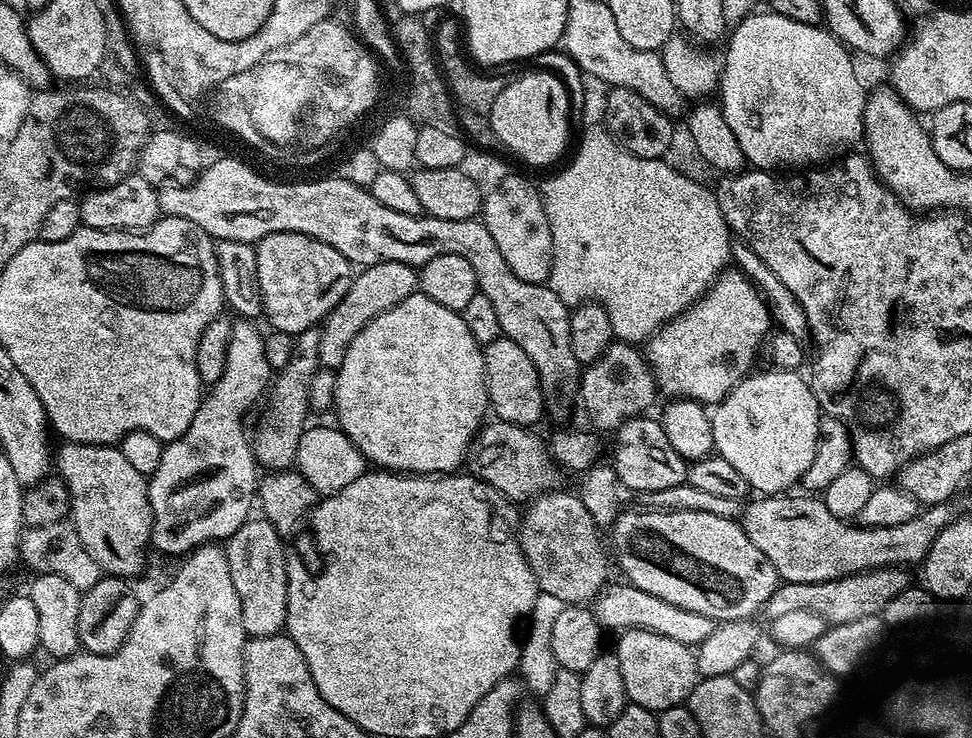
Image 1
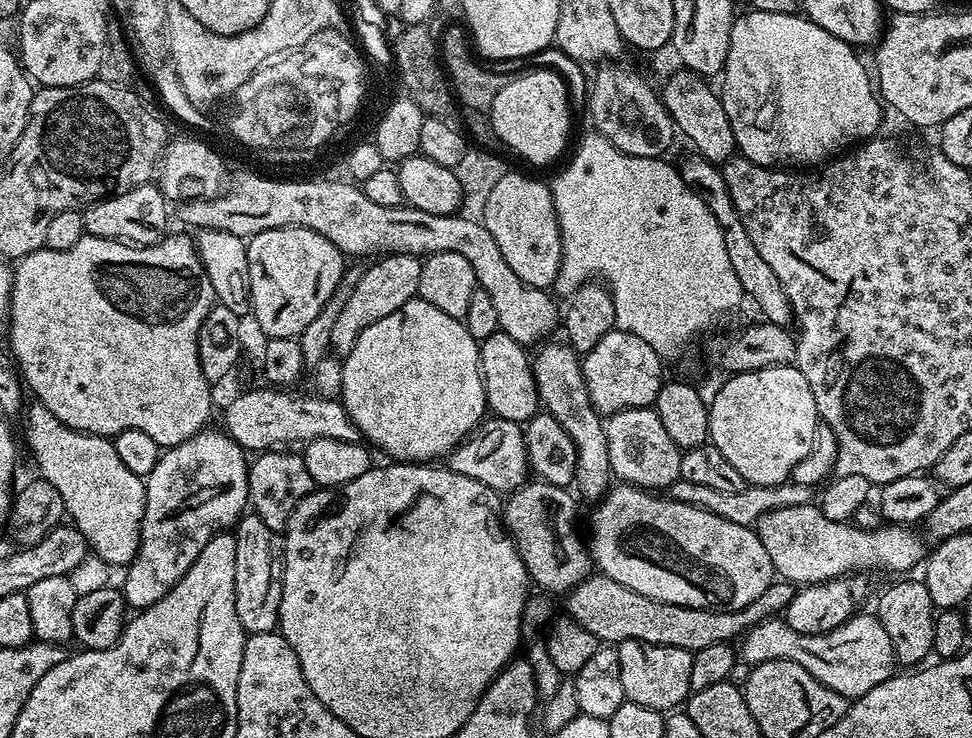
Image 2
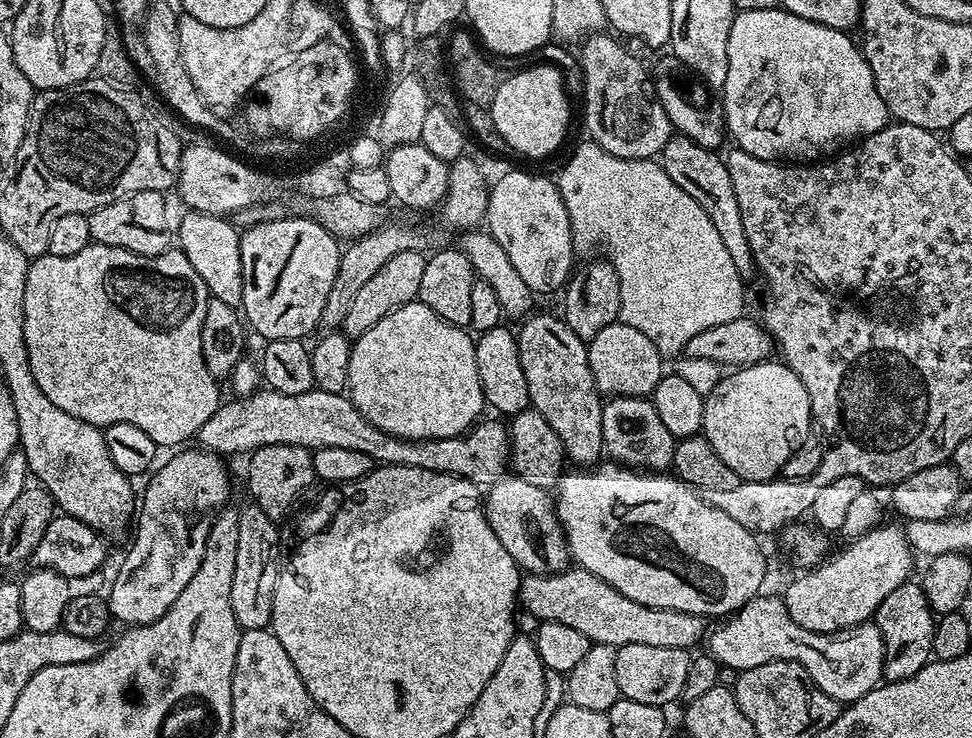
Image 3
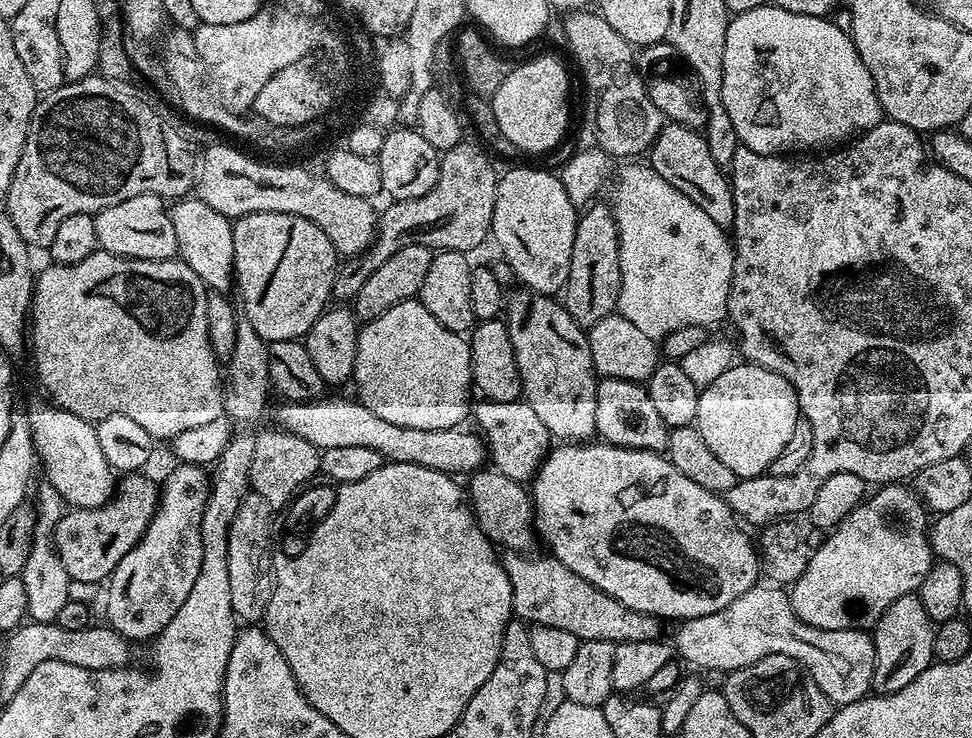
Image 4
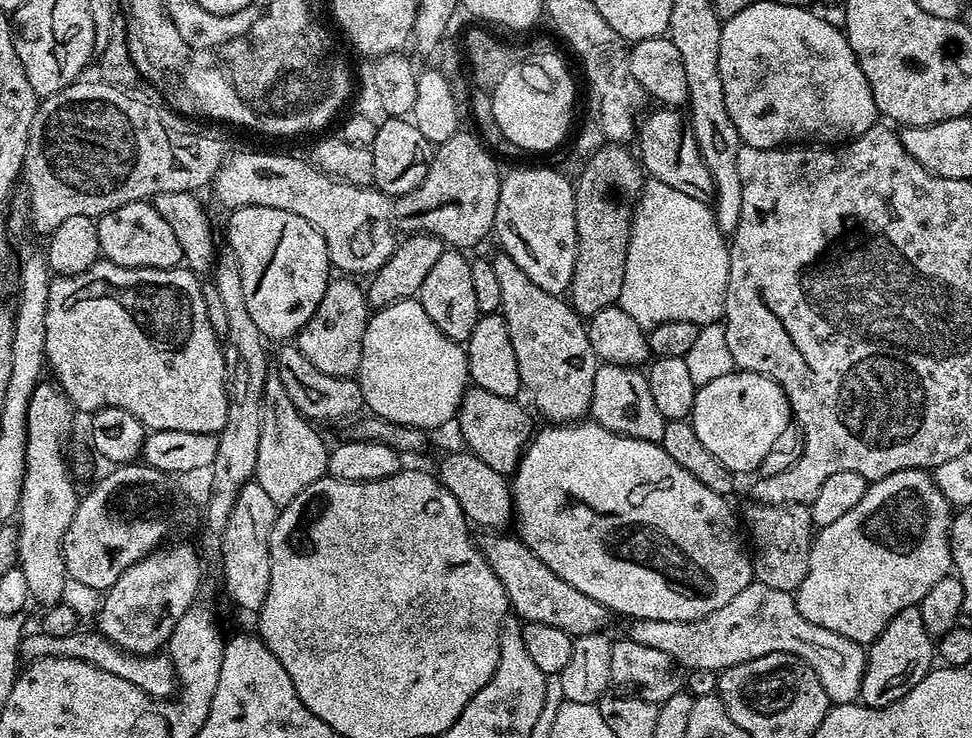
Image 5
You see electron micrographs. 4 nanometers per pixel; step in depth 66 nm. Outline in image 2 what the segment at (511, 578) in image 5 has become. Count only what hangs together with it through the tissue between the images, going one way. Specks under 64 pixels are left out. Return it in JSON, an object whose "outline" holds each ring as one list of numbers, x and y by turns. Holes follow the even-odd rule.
{"outline":[[589,574,581,584,567,593,567,615,608,646,619,646,627,640,637,640,650,642,654,646,674,646,695,653,714,643,735,641,758,622,773,619,777,614,783,613,796,597,797,591,797,585,777,579,745,608,691,608,658,602,654,598,646,598,646,594,638,594,622,586,622,582,614,582,614,578,603,574]]}

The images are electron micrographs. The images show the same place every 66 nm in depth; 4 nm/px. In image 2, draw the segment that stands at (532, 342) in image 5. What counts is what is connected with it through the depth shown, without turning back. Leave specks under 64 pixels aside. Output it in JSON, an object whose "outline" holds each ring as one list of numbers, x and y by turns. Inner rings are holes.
{"outline":[[547,341,537,349,538,354,533,355,532,372,535,374,535,384,538,386,541,403,570,434,575,444,576,466,573,476,575,491,582,500,584,498,594,504,603,499,612,482,605,423,589,398,579,353,563,341,561,343,554,341]]}

